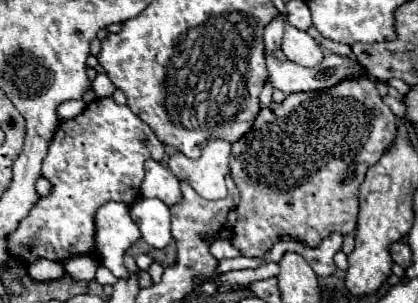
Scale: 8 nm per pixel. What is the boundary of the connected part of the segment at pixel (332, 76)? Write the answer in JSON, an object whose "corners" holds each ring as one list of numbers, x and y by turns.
{"corners":[[328,53,324,61,316,67,302,67,292,61,266,57,268,71,270,71,270,83,274,83,276,89,284,93,300,93,300,91,322,91,336,87,338,83,346,79,358,79,368,77,368,71,364,65,350,57,340,57]]}

